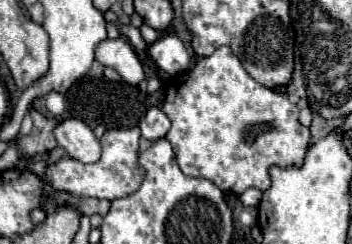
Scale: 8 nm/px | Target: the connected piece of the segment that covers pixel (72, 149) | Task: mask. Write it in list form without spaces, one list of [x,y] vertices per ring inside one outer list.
[[[67,119],[55,127],[55,137],[59,145],[69,153],[69,157],[81,163],[97,163],[101,159],[101,143],[93,131],[79,119]]]

